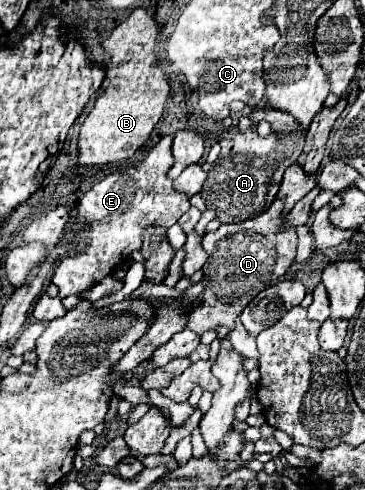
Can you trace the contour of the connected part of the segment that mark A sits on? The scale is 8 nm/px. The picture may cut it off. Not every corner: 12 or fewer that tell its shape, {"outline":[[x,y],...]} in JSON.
{"outline":[[257,108],[273,126],[223,132],[201,190],[221,224],[265,212],[305,130]]}

